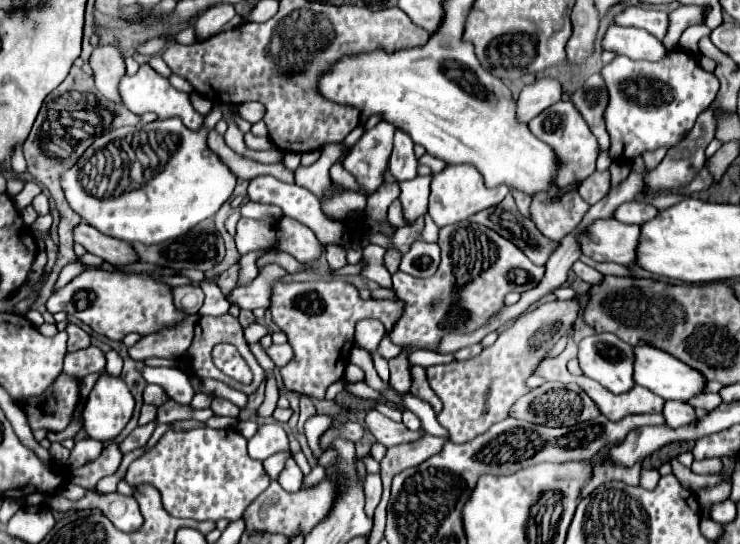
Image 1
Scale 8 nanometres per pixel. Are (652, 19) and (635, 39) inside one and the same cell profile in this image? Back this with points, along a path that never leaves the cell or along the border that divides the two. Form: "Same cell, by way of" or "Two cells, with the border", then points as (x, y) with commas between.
Two cells, with the border (615, 23), (619, 26), (633, 27), (646, 30), (649, 34), (655, 36), (655, 38), (658, 38), (660, 41), (663, 41)

